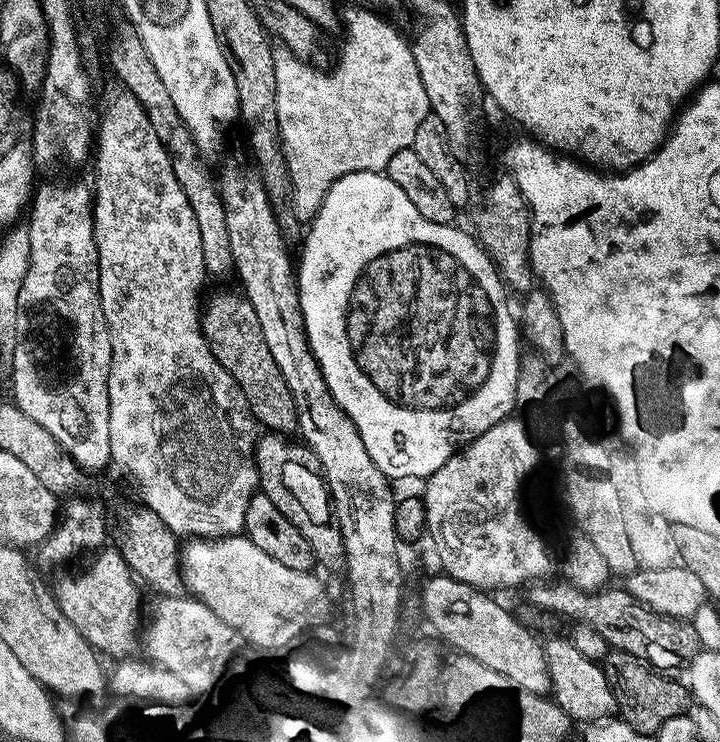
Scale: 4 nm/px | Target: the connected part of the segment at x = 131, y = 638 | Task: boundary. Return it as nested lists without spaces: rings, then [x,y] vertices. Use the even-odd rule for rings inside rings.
[[[119,547],[99,549],[92,559],[80,574],[59,578],[54,584],[56,601],[66,618],[97,653],[113,660],[125,659],[133,653],[135,646],[137,648],[142,636],[144,613],[139,583]]]

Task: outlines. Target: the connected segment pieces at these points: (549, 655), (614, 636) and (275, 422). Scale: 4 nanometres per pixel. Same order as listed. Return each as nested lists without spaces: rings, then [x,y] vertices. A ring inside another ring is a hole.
[[[552,636],[543,641],[546,664],[552,682],[551,695],[556,704],[566,710],[573,722],[603,722],[617,711],[616,699],[610,690],[603,667],[597,661],[586,658],[579,650],[574,650],[571,639]]]
[[[552,578],[547,582],[529,583],[526,591],[534,607],[554,612],[558,616],[569,616],[572,622],[594,626],[594,630],[606,638],[609,649],[634,654],[639,660],[645,660],[665,674],[671,673],[671,668],[687,669],[702,651],[698,634],[690,622],[656,613],[632,597],[623,587],[609,586],[601,588],[599,592],[583,592],[573,588],[563,578]]]
[[[218,292],[209,302],[207,299],[201,313],[204,337],[207,338],[207,344],[211,348],[211,353],[214,354],[219,364],[230,373],[231,377],[238,382],[242,392],[246,394],[248,405],[251,407],[252,415],[257,423],[263,427],[265,425],[268,427],[265,429],[276,434],[293,433],[298,427],[298,420],[292,394],[267,347],[256,310],[243,293],[236,292]]]

